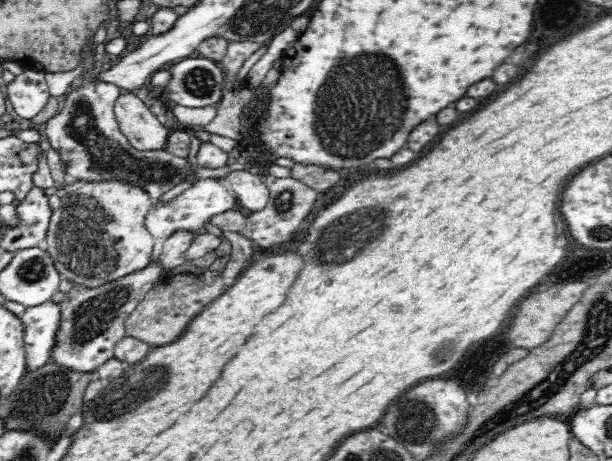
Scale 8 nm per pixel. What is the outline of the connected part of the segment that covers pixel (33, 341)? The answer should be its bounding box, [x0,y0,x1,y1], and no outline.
[21,300,60,374]

